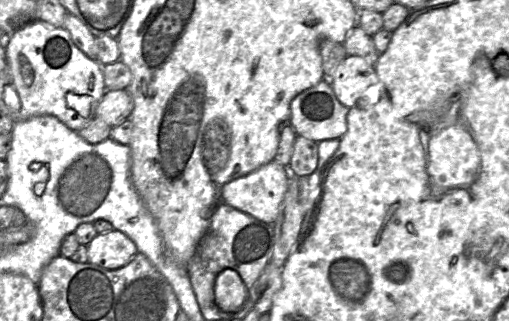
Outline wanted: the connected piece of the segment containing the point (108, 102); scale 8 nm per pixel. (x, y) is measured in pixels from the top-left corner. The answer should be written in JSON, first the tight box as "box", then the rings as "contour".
{"box":[95,89,133,127],"contour":[[[126,89],[106,90],[96,108],[95,118],[99,118],[110,127],[114,127],[127,120],[132,110],[133,100]]]}

